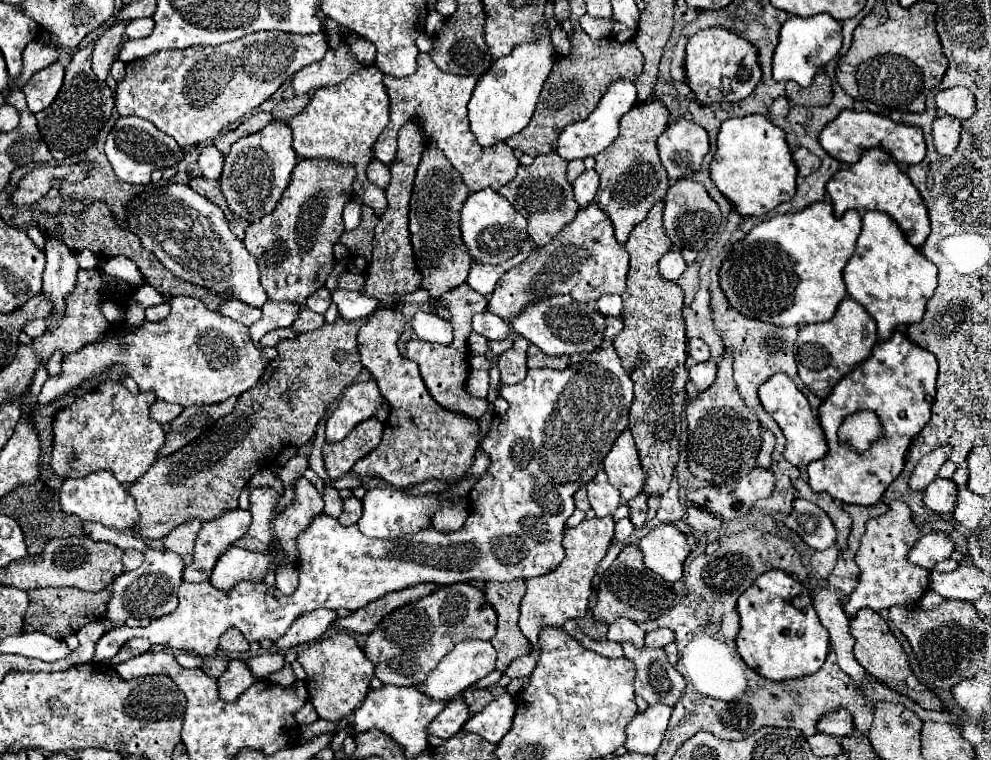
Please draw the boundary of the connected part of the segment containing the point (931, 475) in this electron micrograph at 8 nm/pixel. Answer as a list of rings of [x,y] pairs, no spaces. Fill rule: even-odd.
[[[944,444],[944,446],[938,446],[936,450],[932,450],[930,454],[926,454],[914,468],[912,476],[910,476],[910,488],[912,490],[924,490],[938,474],[940,466],[948,460],[952,448],[950,444]]]

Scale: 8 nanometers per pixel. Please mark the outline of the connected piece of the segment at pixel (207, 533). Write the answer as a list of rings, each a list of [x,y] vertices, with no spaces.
[[[242,508],[222,512],[220,518],[204,522],[196,538],[194,562],[192,566],[184,568],[184,580],[186,582],[208,580],[216,566],[216,560],[224,552],[228,552],[228,548],[234,546],[242,536],[246,536],[250,522],[252,522],[250,510]]]

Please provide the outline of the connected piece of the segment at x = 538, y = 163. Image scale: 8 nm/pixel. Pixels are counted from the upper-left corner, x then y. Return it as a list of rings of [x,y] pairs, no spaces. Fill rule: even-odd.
[[[556,152],[536,156],[530,166],[520,166],[512,182],[502,186],[498,192],[528,220],[528,234],[536,246],[546,246],[550,240],[578,214],[580,206],[574,200],[572,184],[566,180],[568,162]]]

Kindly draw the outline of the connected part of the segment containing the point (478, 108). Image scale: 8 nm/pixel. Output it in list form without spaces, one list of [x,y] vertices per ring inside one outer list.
[[[546,4],[544,20],[534,28],[534,40],[518,44],[508,56],[498,58],[492,68],[478,80],[472,98],[468,102],[470,130],[476,134],[476,140],[482,146],[492,146],[494,142],[504,142],[506,138],[524,130],[534,114],[536,100],[540,96],[542,84],[550,76],[556,64],[556,50],[550,40],[548,20],[554,16],[554,4]]]

